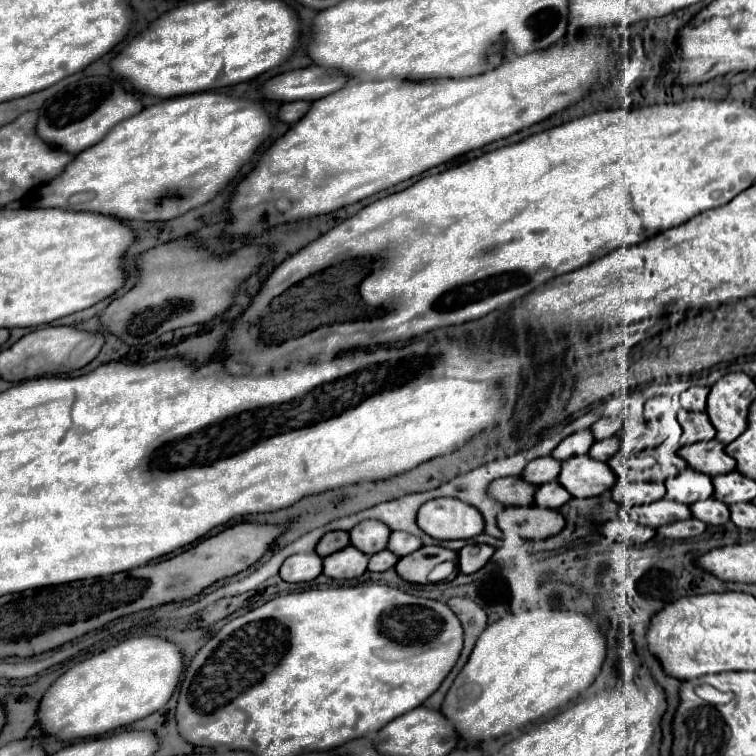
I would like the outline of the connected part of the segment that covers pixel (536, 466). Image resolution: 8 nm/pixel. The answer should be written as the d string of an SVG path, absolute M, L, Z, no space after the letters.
M537 457L535 461L527 463L527 467L523 469L523 477L533 485L543 485L547 481L555 481L559 477L559 469L561 463L555 457Z

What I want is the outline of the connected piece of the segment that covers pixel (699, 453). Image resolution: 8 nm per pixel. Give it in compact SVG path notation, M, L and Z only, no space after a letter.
M717 439L685 445L679 449L679 455L685 457L691 469L699 469L701 473L709 473L711 477L731 473L735 469L735 459L725 453L725 445Z

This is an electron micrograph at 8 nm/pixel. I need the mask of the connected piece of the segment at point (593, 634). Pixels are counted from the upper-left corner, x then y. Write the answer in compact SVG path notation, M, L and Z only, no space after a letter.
M527 609L491 623L449 689L441 711L471 741L511 733L539 717L563 709L597 677L607 655L607 635L579 611Z

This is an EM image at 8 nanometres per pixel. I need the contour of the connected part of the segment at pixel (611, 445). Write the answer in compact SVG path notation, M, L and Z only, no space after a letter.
M615 435L615 437L603 439L603 441L595 441L595 445L591 447L589 455L599 459L599 461L609 461L619 449L621 449L621 439Z

